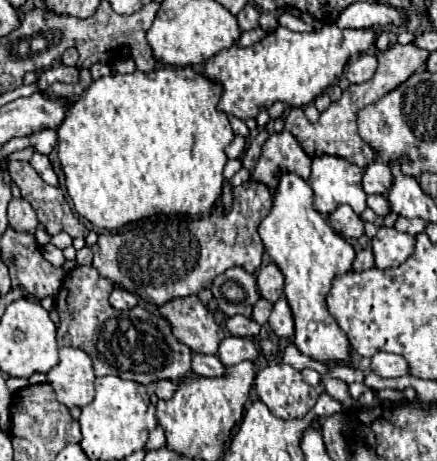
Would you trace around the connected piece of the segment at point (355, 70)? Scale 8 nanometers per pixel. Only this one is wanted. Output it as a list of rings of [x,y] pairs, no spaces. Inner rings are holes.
[[[362,54],[360,58],[352,60],[346,68],[346,78],[352,82],[352,84],[360,84],[360,82],[366,82],[374,76],[378,68],[378,62],[376,62],[376,56],[370,56],[370,54]]]

